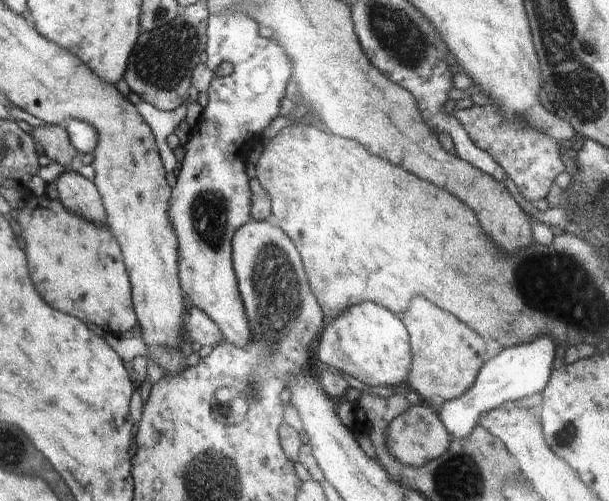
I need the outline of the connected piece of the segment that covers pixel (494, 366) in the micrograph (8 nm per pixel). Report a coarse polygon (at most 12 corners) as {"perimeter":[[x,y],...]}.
{"perimeter":[[549,337],[503,348],[438,416],[466,438],[483,414],[541,393],[555,345]]}

